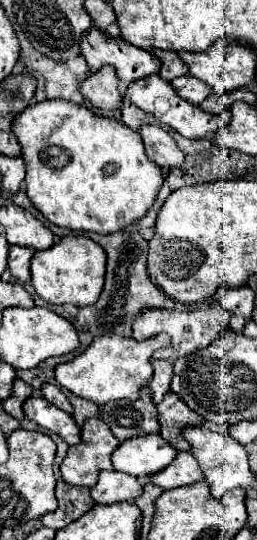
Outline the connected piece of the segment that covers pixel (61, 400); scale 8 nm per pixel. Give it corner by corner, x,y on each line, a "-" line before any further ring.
46,383
46,385
42,385
40,393
42,393
44,399
48,399
50,403
54,403
58,409
62,409
62,411
68,413
68,415
72,415
72,405
68,403
66,395
64,395
56,385
48,385
48,383

